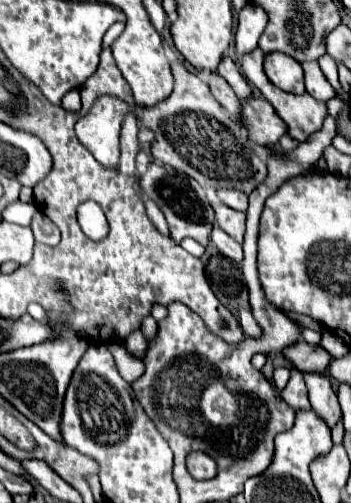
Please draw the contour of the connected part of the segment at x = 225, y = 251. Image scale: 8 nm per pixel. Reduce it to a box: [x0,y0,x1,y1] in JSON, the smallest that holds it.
[211,228,243,262]

